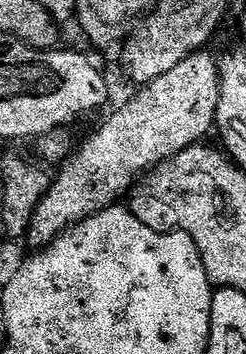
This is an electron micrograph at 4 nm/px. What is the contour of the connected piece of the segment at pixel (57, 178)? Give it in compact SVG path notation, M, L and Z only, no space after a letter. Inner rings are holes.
M209 51L193 53L179 67L171 67L167 75L159 75L159 79L148 81L140 86L137 94L126 103L122 109L117 109L77 150L70 152L65 158L61 169L52 178L49 190L43 195L39 207L29 224L27 241L40 251L50 245L61 234L72 229L81 221L95 215L104 209L118 204L121 196L146 174L162 165L164 161L171 161L178 157L184 149L206 140L208 133L212 134L217 120L219 107L219 75L217 74L218 58L212 57Z

